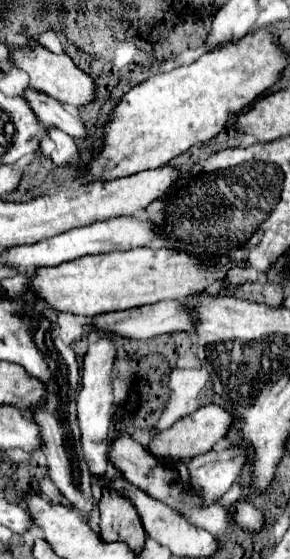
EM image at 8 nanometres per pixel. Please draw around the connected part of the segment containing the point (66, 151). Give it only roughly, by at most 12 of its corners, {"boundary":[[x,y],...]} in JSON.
{"boundary":[[46,127],[54,141],[52,161],[58,167],[80,165],[80,153],[70,135]]}

